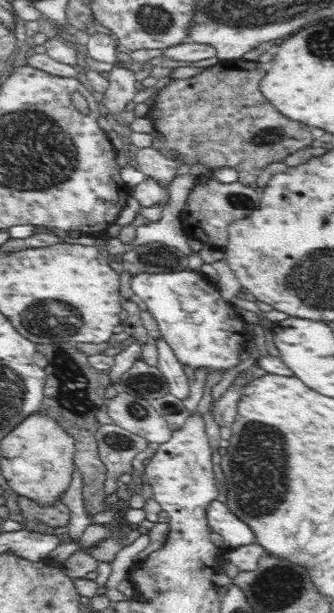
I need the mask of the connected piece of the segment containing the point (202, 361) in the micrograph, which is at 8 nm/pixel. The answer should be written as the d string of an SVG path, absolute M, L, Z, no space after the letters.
M183 270L175 273L139 273L127 279L133 293L147 305L150 314L155 318L162 339L175 352L181 364L190 365L193 369L205 367L209 370L224 369L227 371L241 362L239 356L245 349L249 339L245 321L239 319L235 307L227 302L219 292L219 288L200 271Z

